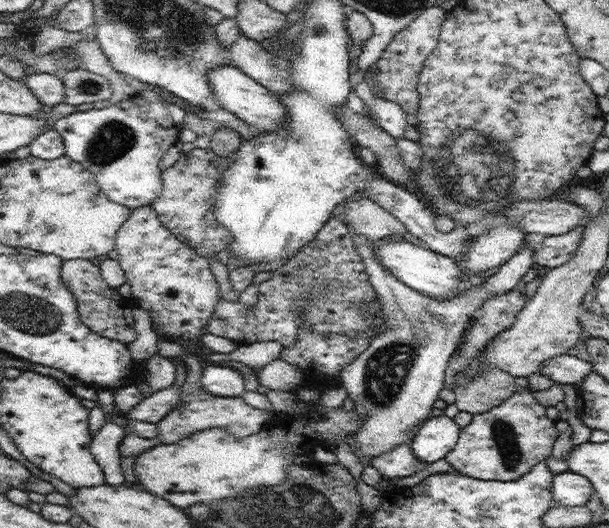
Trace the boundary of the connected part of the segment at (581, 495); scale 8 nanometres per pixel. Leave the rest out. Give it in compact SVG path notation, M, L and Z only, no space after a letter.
M559 473L553 475L553 507L557 505L565 505L565 507L581 507L589 501L591 493L593 493L593 485L575 473Z

